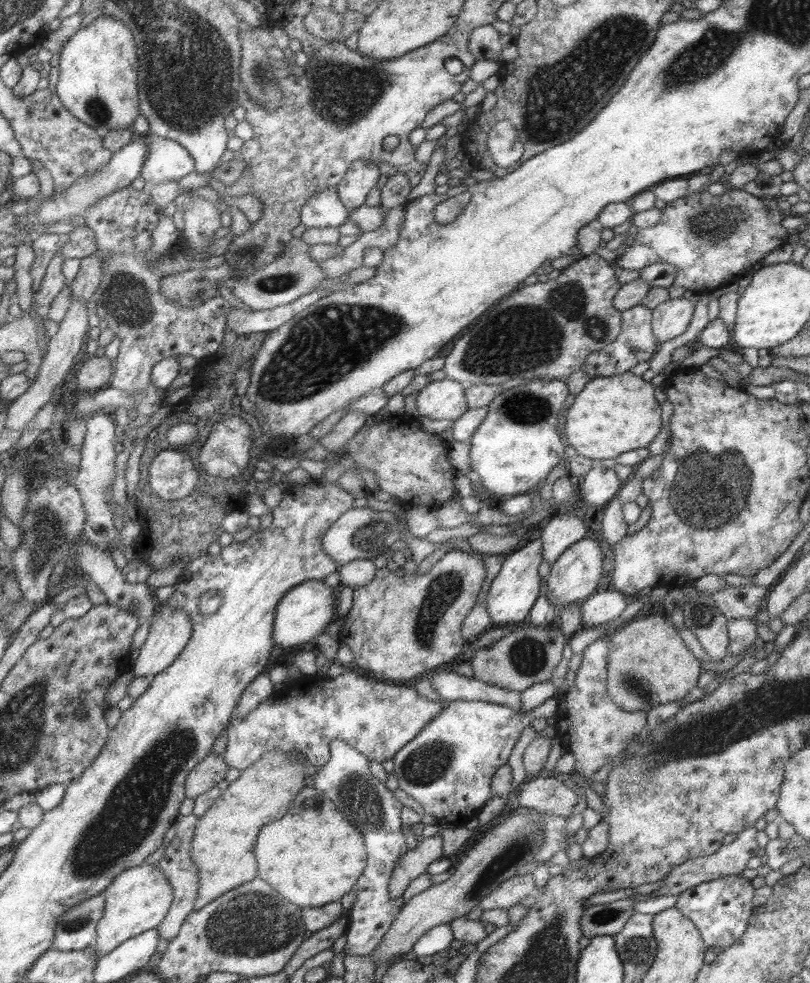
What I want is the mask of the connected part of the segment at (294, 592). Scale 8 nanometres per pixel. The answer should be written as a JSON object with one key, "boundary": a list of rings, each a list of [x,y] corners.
{"boundary":[[[306,580],[285,592],[274,610],[272,642],[279,646],[301,646],[313,643],[319,632],[337,618],[334,601],[338,596],[338,587],[331,588],[323,580]]]}

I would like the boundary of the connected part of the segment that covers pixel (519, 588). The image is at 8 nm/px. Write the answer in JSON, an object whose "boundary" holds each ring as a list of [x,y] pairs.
{"boundary":[[[540,539],[529,541],[504,557],[501,568],[492,579],[484,599],[489,619],[494,626],[513,624],[525,620],[535,599],[544,590],[543,578],[539,577],[537,567],[542,560],[542,542]]]}

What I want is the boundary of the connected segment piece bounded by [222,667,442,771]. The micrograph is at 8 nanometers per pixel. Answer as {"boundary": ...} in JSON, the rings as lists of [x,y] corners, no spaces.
{"boundary":[[[349,667],[334,678],[323,672],[305,675],[272,692],[249,710],[247,716],[232,716],[226,727],[228,744],[222,753],[225,766],[242,771],[267,752],[297,750],[317,771],[329,759],[328,745],[334,739],[381,763],[415,739],[420,728],[427,726],[442,709],[437,700],[420,696],[413,688],[387,686],[357,672],[360,671]]]}

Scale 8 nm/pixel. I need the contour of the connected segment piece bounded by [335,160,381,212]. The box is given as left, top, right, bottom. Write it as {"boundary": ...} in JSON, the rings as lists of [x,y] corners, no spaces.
{"boundary":[[[355,160],[350,165],[343,179],[335,186],[339,201],[348,212],[364,204],[367,193],[376,186],[380,175],[375,163]]]}

